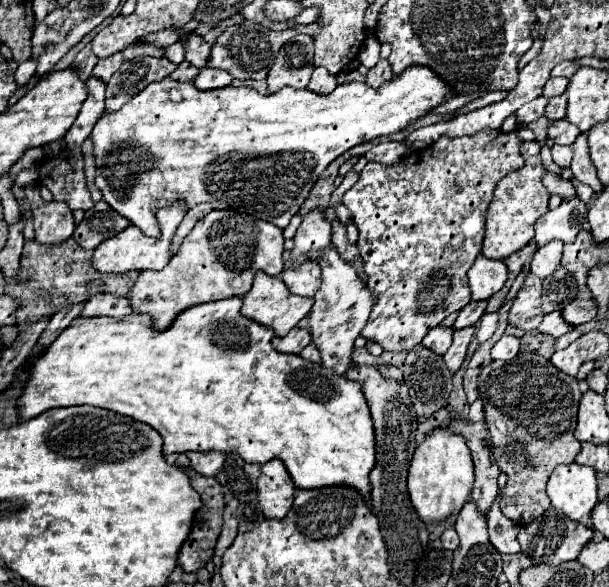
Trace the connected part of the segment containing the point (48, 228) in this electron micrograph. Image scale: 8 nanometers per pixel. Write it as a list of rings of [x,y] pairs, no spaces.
[[[34,184],[26,186],[24,192],[26,192],[26,200],[32,208],[34,232],[36,232],[38,242],[60,244],[74,234],[76,222],[74,222],[72,210],[66,204],[60,204],[56,200],[44,202],[40,198],[38,186],[34,186]]]

